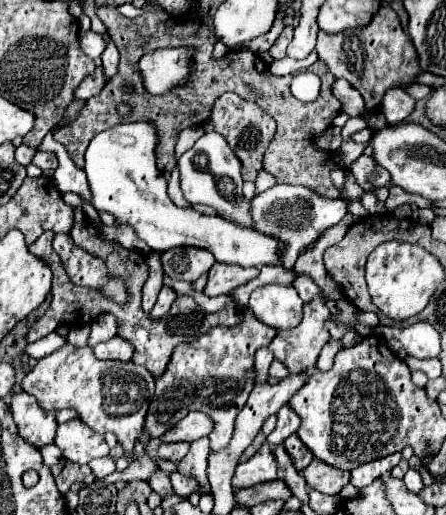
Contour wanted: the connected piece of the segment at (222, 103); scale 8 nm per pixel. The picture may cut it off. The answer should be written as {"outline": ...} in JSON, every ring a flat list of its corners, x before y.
{"outline":[[226,92,226,94,222,94,222,96,214,102,212,116,210,116,208,122,204,124,204,130,206,130,206,132,220,132,220,134,226,138,228,146,236,152,236,156,238,156,240,162,242,162,242,178,254,182,258,170,262,170,264,150,268,148,268,142,272,140,272,136,274,136,274,132,276,132,276,122,274,122,274,118,272,118,268,112,264,112,256,102,250,102,250,100,240,98,238,94]]}

